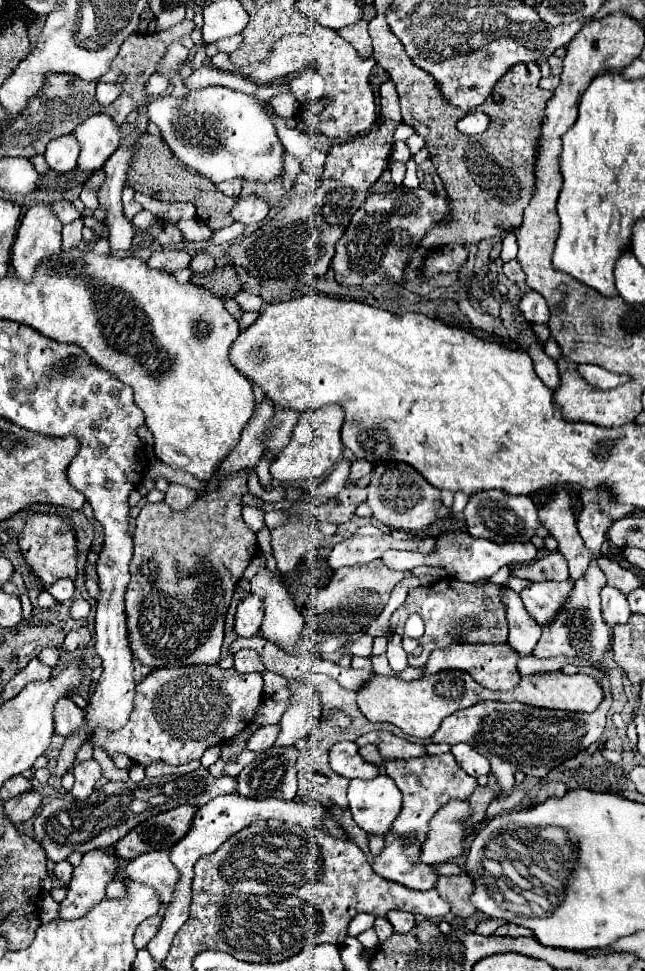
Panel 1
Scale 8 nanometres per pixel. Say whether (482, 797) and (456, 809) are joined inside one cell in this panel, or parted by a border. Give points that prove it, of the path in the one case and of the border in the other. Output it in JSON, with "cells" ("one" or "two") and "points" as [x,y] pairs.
{"cells":"two","points":[[468,800],[469,804],[471,805],[471,808],[473,809],[473,815],[470,817],[469,822]]}

